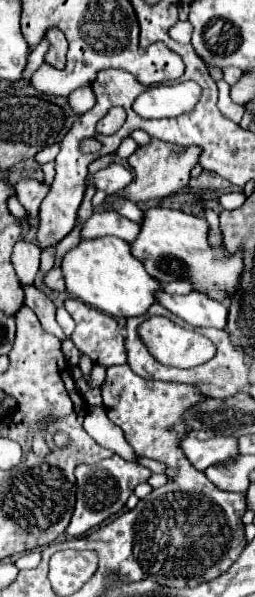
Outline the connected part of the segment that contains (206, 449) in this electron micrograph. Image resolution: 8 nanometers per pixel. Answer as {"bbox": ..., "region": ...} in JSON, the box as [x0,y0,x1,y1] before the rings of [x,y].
{"bbox":[181,435,237,471],"region":[[[187,435],[181,441],[181,451],[195,465],[195,469],[205,471],[209,465],[225,463],[231,457],[237,457],[237,439],[235,437],[211,437],[207,441],[199,441],[195,435]]]}

